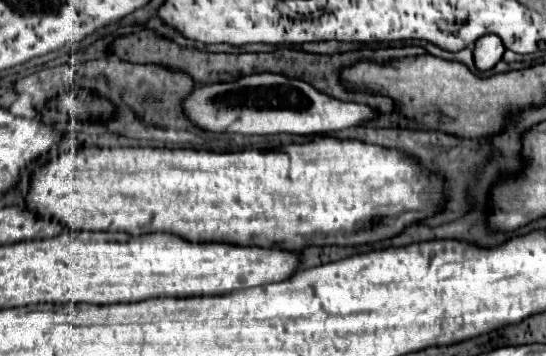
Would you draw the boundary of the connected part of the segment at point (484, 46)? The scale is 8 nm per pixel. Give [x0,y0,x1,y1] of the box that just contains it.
[473,34,505,70]

